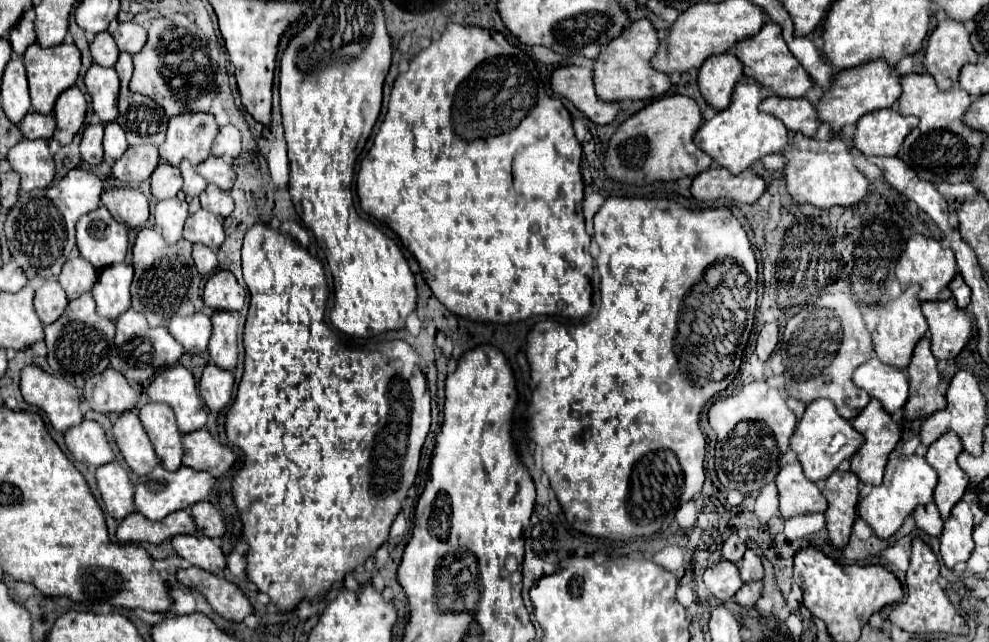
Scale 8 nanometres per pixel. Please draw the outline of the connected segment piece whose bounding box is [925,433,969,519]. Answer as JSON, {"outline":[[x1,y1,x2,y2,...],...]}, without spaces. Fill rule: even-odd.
{"outline":[[947,433,929,445,925,459,939,473,939,483,935,489,935,503,939,507,941,519,947,519,955,503,961,501,969,477,957,465,957,455,963,451,963,445,955,433]]}

